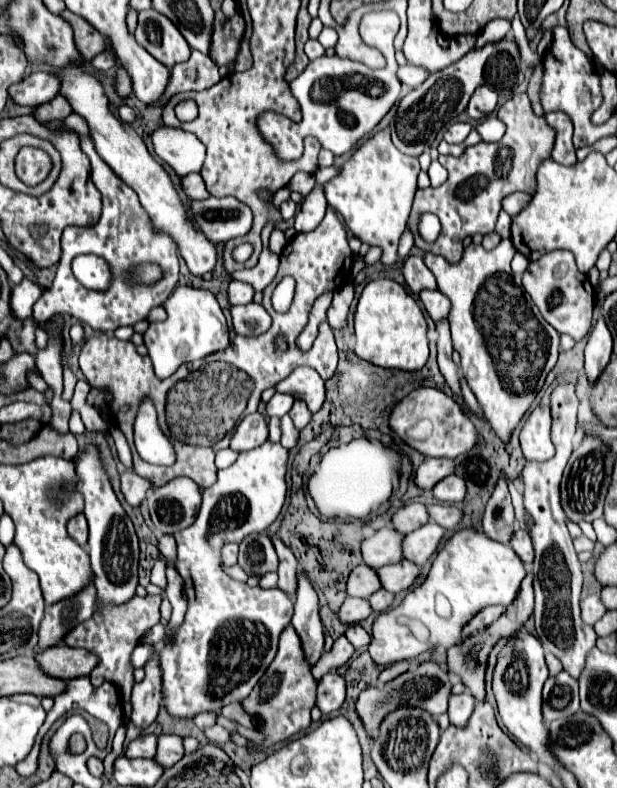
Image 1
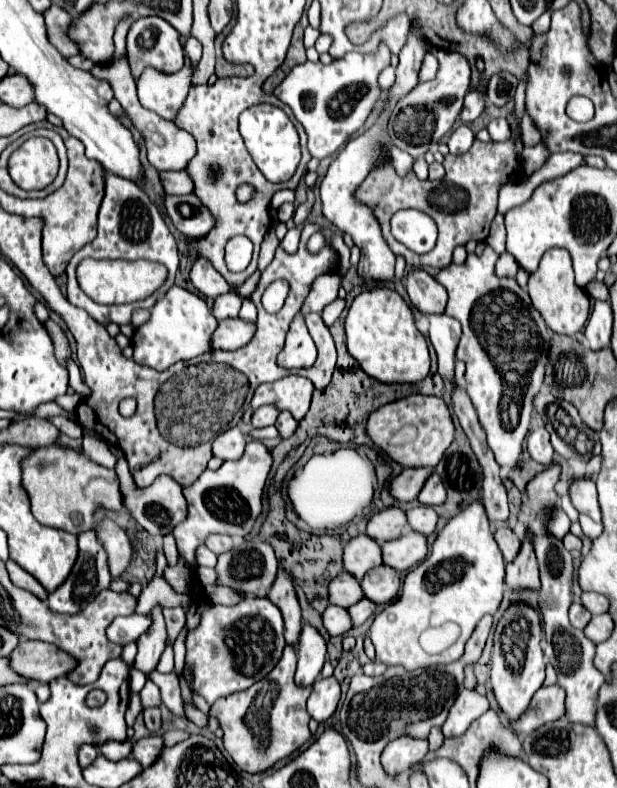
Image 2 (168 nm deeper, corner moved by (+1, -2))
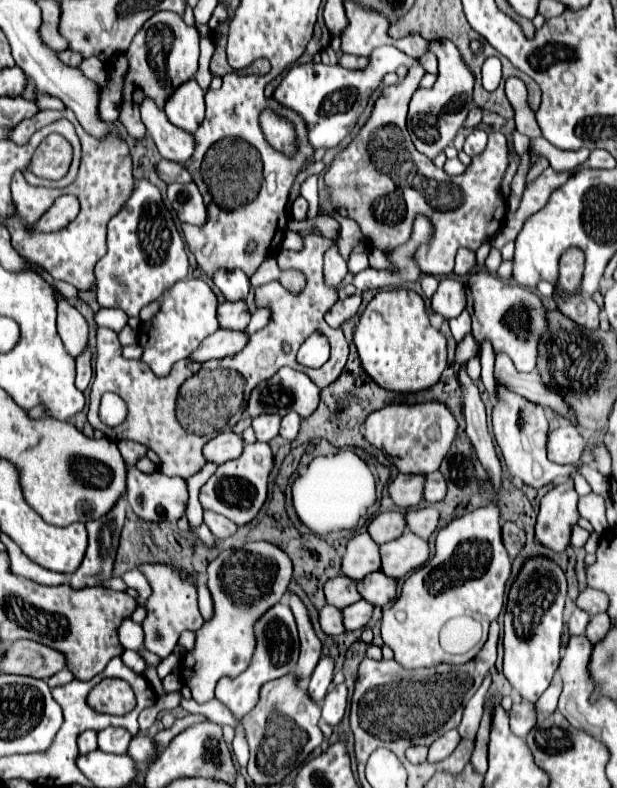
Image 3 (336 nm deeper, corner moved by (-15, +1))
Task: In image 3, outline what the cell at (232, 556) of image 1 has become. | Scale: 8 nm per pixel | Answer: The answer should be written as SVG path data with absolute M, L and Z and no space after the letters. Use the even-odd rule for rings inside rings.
M204 511L204 523L210 527L212 535L218 539L226 539L236 533L236 525L230 519L226 519L224 515L212 513L212 511Z

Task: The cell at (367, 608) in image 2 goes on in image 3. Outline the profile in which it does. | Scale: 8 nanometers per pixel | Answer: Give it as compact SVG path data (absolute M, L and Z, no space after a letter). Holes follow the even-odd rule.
M362 599L358 603L352 603L350 607L344 609L344 629L346 631L356 631L366 627L374 607L370 603L364 603Z

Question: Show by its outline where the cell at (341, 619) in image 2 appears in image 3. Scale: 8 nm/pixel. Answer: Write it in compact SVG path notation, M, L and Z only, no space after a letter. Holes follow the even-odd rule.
M324 605L318 613L318 621L320 627L326 635L342 635L344 627L342 627L342 611L332 607L332 605Z

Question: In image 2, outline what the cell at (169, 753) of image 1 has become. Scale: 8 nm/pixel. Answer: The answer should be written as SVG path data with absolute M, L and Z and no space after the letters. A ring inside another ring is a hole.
M148 736L148 738L142 738L134 744L134 750L132 750L132 756L144 766L152 766L156 762L156 756L160 756L160 750L164 748L164 740L160 736Z

